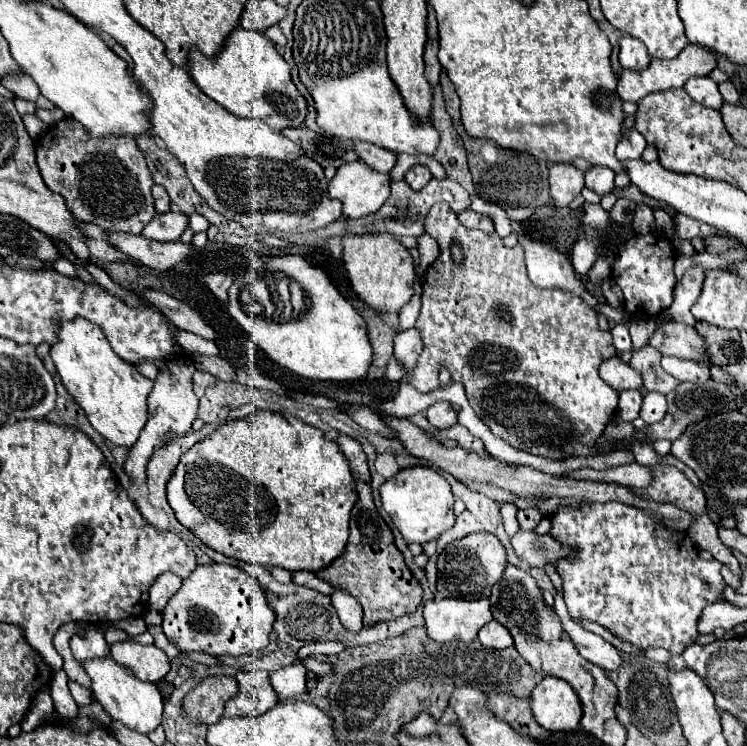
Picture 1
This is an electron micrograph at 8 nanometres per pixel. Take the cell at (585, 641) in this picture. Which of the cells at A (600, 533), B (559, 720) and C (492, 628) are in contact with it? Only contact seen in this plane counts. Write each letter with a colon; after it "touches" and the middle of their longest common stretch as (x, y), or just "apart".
A: touches (567, 610)
B: apart
C: apart

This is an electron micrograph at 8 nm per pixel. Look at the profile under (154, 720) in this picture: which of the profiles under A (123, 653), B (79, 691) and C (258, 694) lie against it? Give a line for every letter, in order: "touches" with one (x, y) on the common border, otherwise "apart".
A: touches (130, 672)
B: touches (92, 694)
C: apart

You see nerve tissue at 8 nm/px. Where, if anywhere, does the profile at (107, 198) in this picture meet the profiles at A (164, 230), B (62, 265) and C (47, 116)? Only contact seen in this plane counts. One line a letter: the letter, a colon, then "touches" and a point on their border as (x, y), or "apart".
A: touches (147, 223)
B: apart
C: touches (56, 122)

